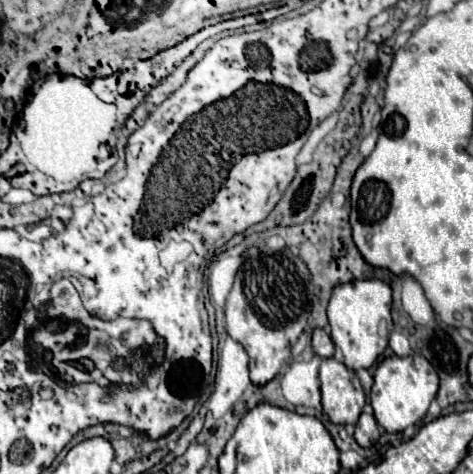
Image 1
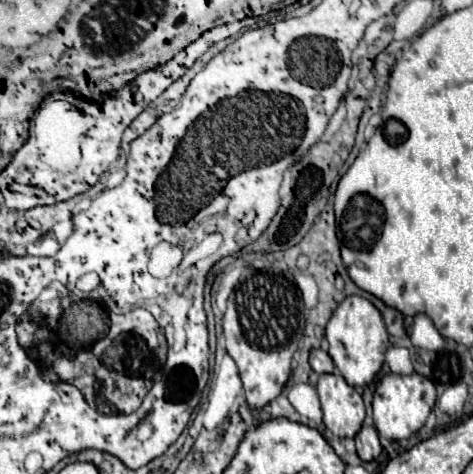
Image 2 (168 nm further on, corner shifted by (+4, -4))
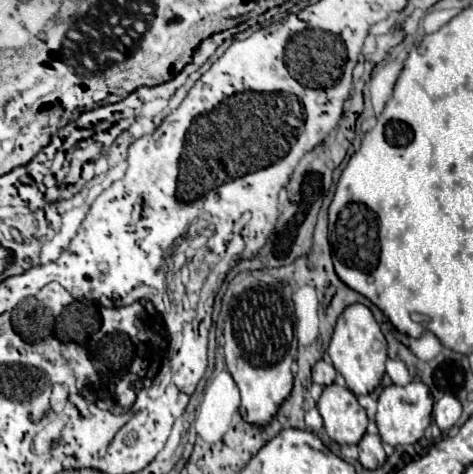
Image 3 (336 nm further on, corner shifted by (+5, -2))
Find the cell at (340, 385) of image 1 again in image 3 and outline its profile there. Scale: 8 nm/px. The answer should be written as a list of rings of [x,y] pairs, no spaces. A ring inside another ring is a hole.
[[[338,384],[326,386],[320,394],[318,410],[320,410],[320,416],[324,418],[324,428],[334,442],[338,442],[338,444],[358,444],[360,438],[364,436],[366,426],[368,426],[366,410],[358,404],[356,394],[352,390],[348,390],[346,386],[338,386]]]

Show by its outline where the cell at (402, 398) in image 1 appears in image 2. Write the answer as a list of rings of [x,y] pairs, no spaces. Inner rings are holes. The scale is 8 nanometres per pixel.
[[[385,374],[375,390],[373,396],[373,420],[379,436],[387,440],[403,440],[413,436],[417,430],[423,428],[429,412],[435,406],[435,386],[421,374],[399,376],[399,374]]]

